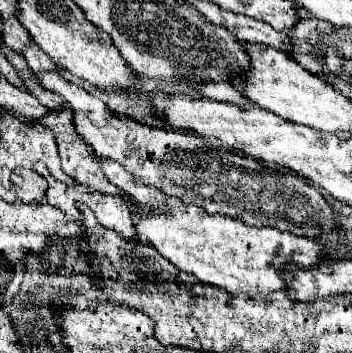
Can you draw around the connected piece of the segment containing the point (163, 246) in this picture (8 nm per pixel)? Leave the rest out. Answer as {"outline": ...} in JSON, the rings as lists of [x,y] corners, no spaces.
{"outline":[[[102,160],[102,172],[130,198],[130,212],[138,236],[150,242],[176,268],[194,274],[204,284],[230,290],[232,294],[268,294],[282,290],[280,268],[284,268],[288,262],[308,268],[322,260],[320,244],[312,238],[294,236],[290,232],[280,232],[266,226],[246,226],[242,220],[224,214],[212,216],[202,206],[186,204],[154,186],[138,182],[132,172],[110,160]]]}

